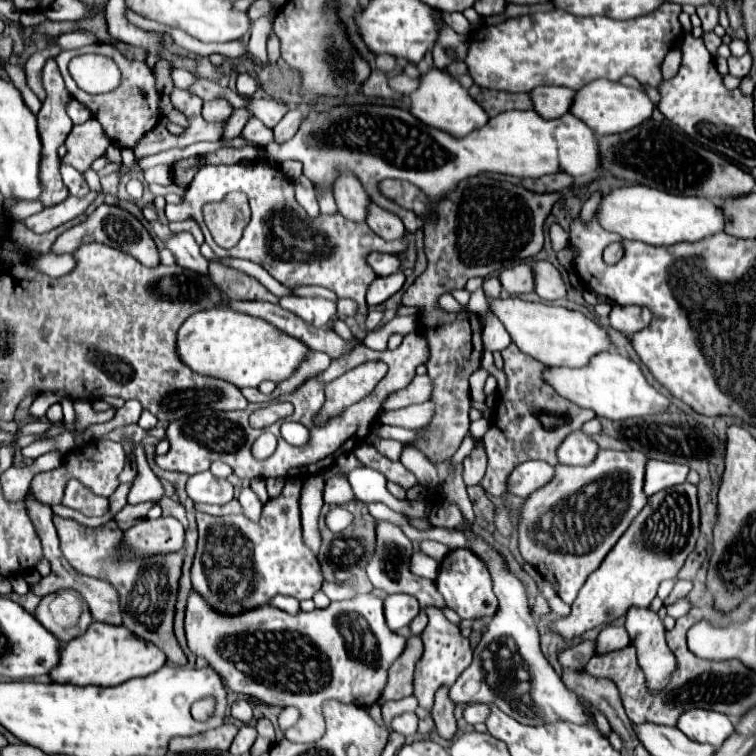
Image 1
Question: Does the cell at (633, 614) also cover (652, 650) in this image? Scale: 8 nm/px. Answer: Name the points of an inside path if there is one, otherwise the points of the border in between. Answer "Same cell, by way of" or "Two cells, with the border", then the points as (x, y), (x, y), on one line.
Same cell, by way of (648, 635), (648, 647)

